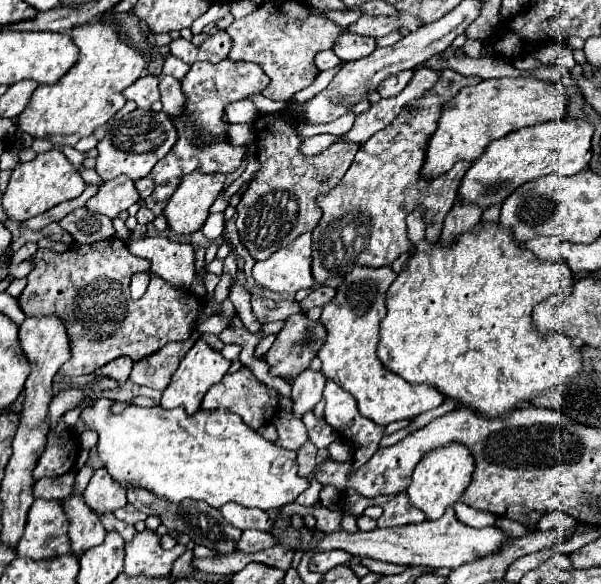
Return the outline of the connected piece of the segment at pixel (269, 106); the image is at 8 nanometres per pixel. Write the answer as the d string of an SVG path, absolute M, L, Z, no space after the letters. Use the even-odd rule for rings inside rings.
M255 94L249 98L256 106L260 116L281 112L286 108L285 102L276 102L266 98L262 94Z

